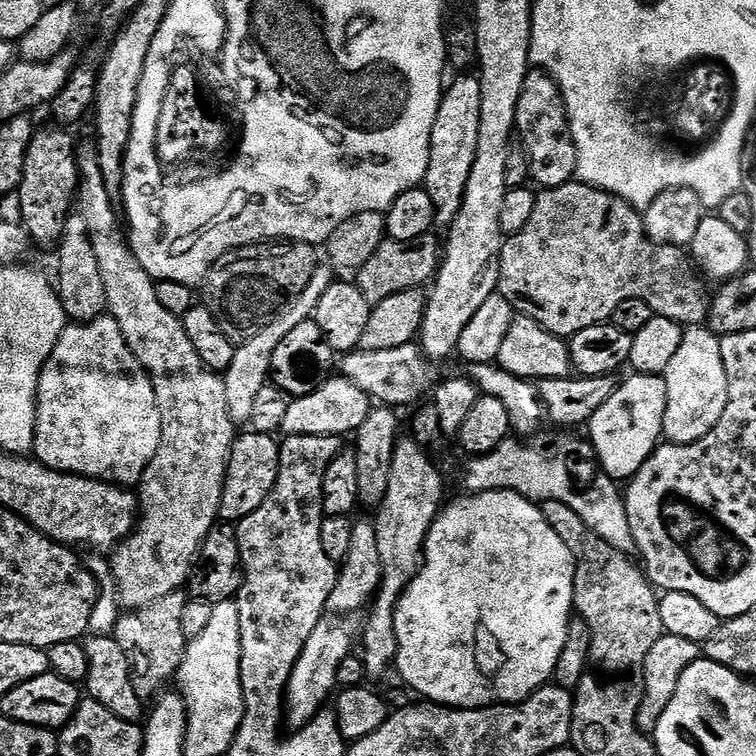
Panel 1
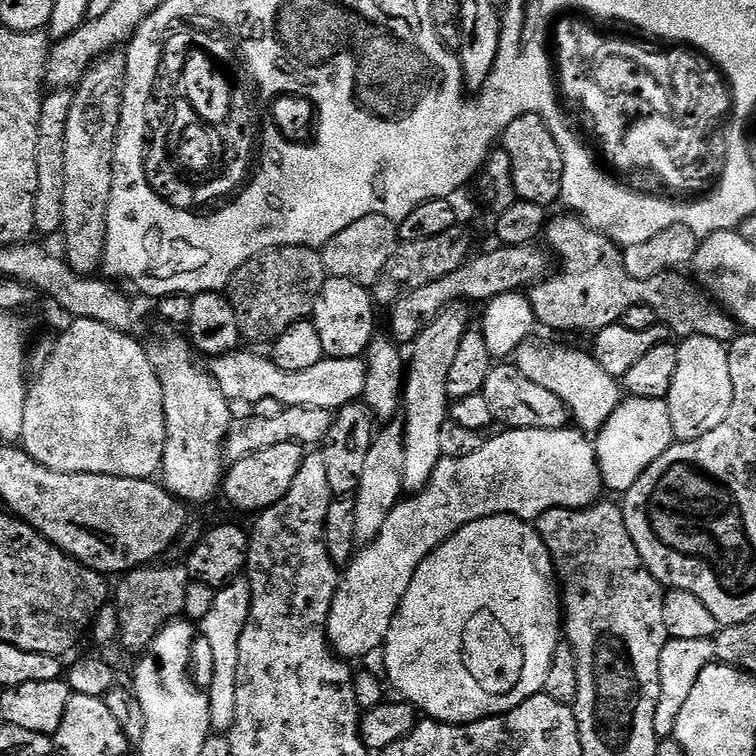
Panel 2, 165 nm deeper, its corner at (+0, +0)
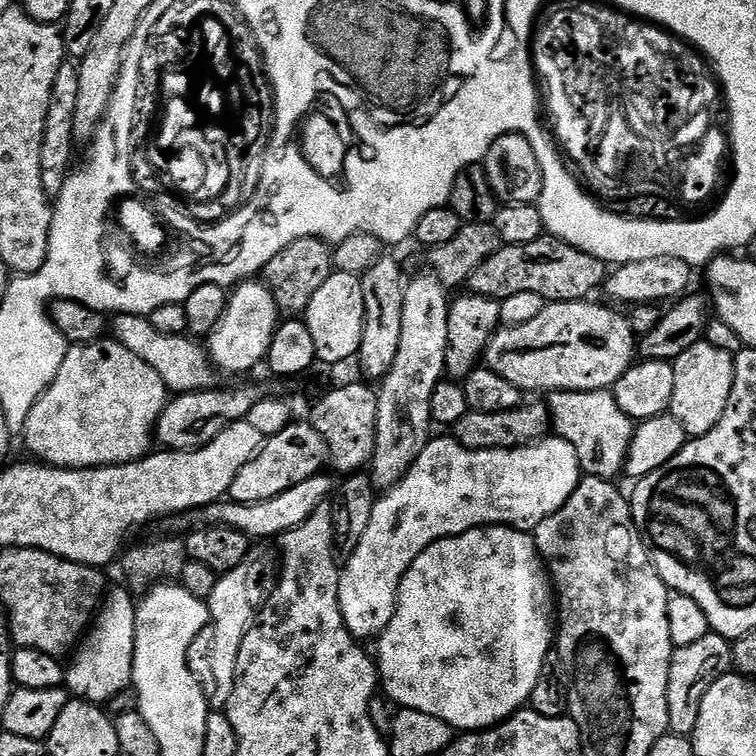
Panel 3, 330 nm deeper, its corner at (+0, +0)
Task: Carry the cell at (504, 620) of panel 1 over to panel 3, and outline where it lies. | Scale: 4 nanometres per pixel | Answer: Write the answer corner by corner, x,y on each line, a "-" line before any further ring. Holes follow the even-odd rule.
485,526
470,530
466,534
448,536
445,540
432,544
412,563
410,570
402,578
396,597
396,613
390,626
386,626
386,630
380,633
378,643
380,643
378,680
382,685
382,692
400,708
422,710
422,714
434,714
434,718
442,718
442,722
446,722
452,729
461,733
492,728
521,711
531,701
534,686
546,666
547,660
544,659
547,658
548,651
551,648
553,651
554,648
554,585
544,557
536,549
535,539
529,533
520,532
516,528

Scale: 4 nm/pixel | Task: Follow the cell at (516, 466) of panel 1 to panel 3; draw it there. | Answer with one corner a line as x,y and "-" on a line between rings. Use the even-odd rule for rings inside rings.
549,434
544,439
536,441
535,444
526,444
522,448
495,448
494,450
478,450
477,452
462,447
454,438
447,438
448,440
436,439
429,439
427,446
420,451
418,458
412,463
404,477
377,499
374,514
370,514
370,526
366,526
366,534
362,534
362,542
358,542
358,550
354,550
354,554
349,558
348,563
343,565
340,574
340,609
342,610
342,618
346,622
350,634
361,641
368,640
371,636
372,639
379,637
380,633
386,630
386,626
390,626
390,622
396,613
396,597
400,590
402,578
410,570
412,563
432,544
437,544
437,542
445,540
448,536
466,534
470,530
485,526
503,526
516,528
520,532
531,533
544,519
557,512
566,503
570,498
570,494
574,494
574,490
579,486
582,479
578,454
574,454
574,446
570,446
570,442
566,442
555,434

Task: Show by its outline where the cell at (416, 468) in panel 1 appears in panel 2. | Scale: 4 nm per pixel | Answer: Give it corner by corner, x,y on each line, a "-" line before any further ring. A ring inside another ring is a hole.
457,302
444,307
438,315
424,327
410,345
410,355
406,360
406,375
404,377
404,390
402,393
402,423
404,426
404,449
402,450
402,482
403,491
415,494
428,484
430,478
440,459
440,431
442,422
450,418
450,401
446,390
446,378
450,374
450,365
457,353
458,342
468,332
470,321
468,321
469,305

